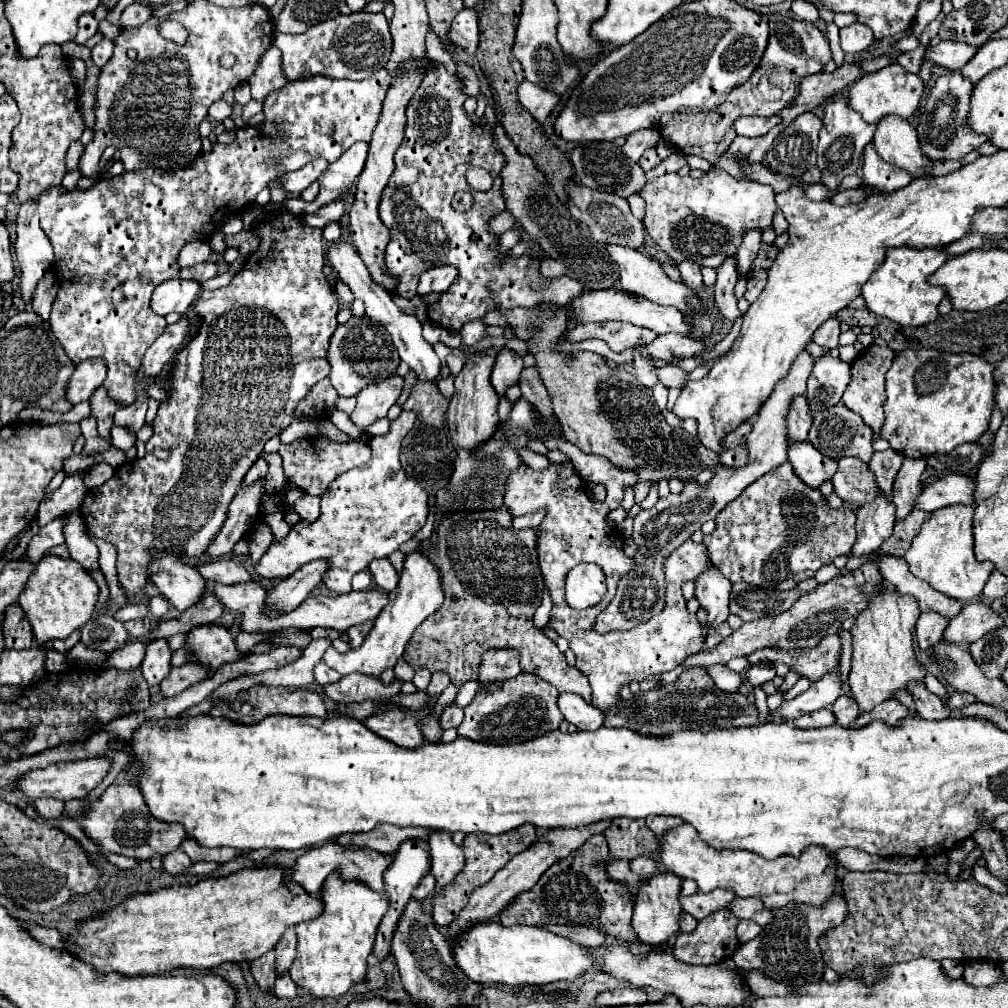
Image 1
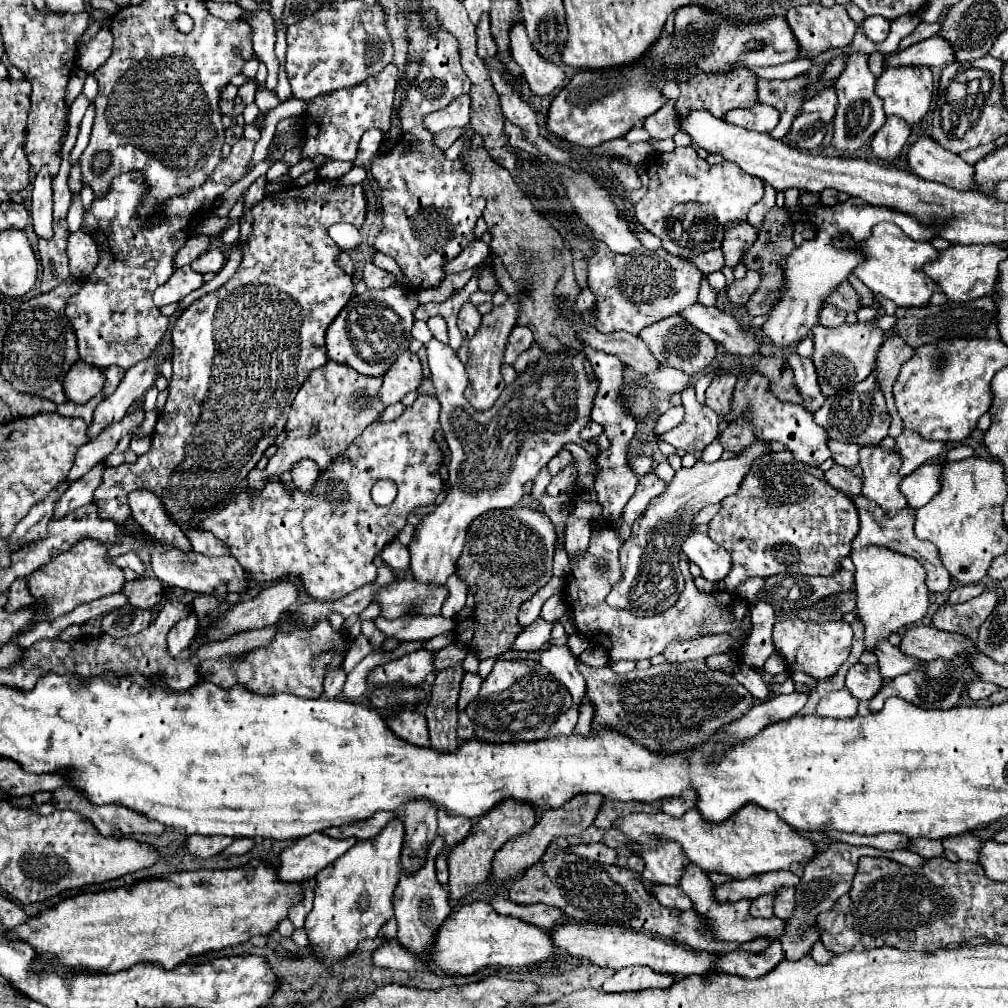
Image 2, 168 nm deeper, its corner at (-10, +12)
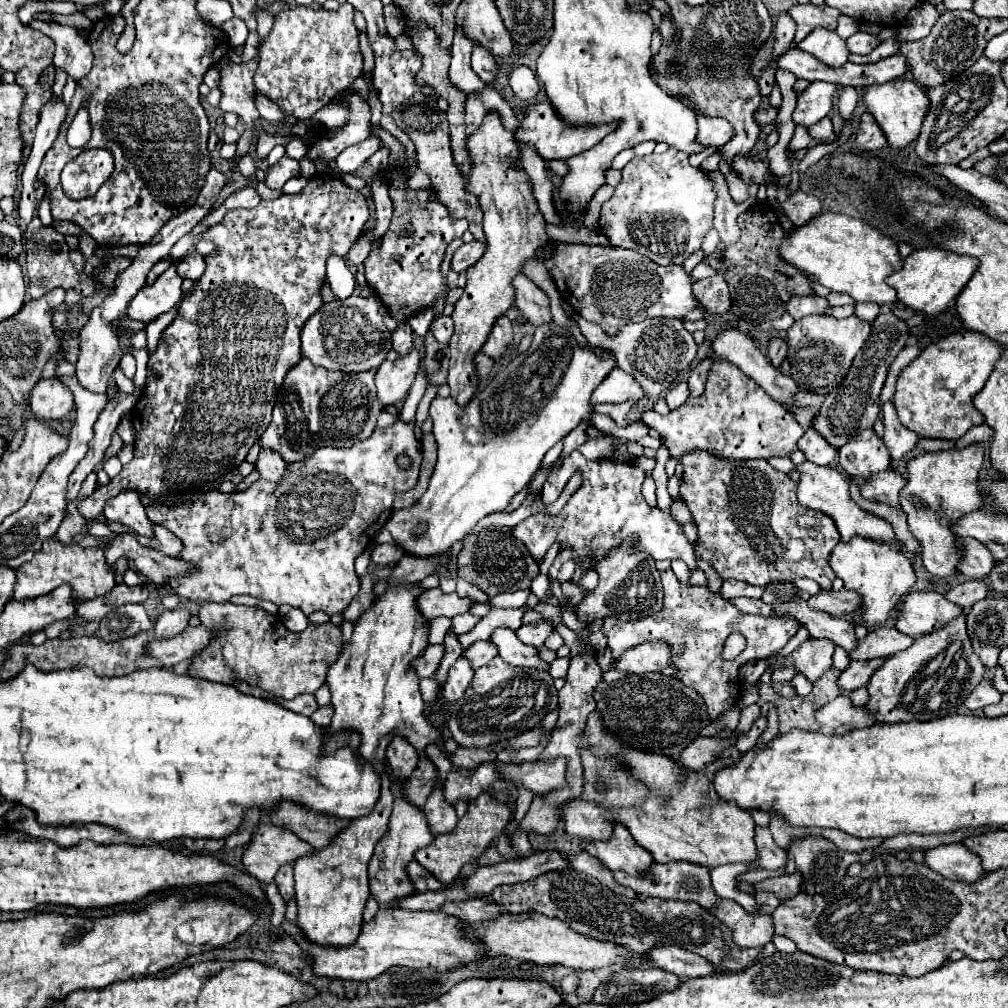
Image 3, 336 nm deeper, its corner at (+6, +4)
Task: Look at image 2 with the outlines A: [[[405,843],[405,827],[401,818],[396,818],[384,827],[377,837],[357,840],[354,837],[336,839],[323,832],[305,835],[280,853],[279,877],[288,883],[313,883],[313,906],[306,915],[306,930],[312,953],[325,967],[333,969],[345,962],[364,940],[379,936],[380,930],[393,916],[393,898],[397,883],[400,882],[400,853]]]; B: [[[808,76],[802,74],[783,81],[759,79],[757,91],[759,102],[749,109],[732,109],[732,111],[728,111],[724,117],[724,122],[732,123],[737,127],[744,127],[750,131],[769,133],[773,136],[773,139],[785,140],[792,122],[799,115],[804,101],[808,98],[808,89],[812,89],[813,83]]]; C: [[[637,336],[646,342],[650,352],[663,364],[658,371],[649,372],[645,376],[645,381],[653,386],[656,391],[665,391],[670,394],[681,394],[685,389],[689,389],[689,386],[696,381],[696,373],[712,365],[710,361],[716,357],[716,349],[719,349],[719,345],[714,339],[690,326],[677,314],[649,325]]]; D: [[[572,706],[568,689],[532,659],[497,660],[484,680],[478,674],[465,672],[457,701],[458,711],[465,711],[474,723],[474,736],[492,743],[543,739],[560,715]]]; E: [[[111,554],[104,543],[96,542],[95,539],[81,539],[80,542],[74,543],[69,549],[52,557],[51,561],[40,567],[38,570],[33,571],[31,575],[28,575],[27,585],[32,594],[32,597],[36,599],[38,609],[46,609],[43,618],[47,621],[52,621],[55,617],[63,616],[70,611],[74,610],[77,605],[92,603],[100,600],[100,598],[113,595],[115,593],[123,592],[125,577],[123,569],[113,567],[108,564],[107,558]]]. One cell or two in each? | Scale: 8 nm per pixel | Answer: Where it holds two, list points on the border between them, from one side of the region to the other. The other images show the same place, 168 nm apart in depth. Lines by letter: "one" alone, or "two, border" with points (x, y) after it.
A: two, border (357, 840), (330, 865), (322, 869), (314, 877), (313, 883)
B: two, border (759, 102), (761, 101), (773, 106), (779, 114), (777, 123), (768, 132)
C: two, border (663, 366), (674, 366), (694, 376)
D: two, border (483, 680), (476, 696), (465, 707), (465, 710)
E: one

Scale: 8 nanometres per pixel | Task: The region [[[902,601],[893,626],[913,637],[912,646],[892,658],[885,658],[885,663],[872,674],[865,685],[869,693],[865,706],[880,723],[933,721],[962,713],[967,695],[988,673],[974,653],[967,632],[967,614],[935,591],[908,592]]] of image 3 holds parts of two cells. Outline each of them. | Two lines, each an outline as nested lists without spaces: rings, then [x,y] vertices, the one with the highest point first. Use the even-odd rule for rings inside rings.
[[[935,591],[908,592],[893,626],[909,637],[931,634],[964,613],[961,607]]]
[[[963,613],[938,631],[913,638],[912,646],[907,650],[899,651],[892,658],[885,658],[885,663],[865,685],[869,693],[865,706],[874,712],[877,722],[933,721],[964,711],[967,695],[988,673],[987,667],[974,653],[966,617],[967,614]]]

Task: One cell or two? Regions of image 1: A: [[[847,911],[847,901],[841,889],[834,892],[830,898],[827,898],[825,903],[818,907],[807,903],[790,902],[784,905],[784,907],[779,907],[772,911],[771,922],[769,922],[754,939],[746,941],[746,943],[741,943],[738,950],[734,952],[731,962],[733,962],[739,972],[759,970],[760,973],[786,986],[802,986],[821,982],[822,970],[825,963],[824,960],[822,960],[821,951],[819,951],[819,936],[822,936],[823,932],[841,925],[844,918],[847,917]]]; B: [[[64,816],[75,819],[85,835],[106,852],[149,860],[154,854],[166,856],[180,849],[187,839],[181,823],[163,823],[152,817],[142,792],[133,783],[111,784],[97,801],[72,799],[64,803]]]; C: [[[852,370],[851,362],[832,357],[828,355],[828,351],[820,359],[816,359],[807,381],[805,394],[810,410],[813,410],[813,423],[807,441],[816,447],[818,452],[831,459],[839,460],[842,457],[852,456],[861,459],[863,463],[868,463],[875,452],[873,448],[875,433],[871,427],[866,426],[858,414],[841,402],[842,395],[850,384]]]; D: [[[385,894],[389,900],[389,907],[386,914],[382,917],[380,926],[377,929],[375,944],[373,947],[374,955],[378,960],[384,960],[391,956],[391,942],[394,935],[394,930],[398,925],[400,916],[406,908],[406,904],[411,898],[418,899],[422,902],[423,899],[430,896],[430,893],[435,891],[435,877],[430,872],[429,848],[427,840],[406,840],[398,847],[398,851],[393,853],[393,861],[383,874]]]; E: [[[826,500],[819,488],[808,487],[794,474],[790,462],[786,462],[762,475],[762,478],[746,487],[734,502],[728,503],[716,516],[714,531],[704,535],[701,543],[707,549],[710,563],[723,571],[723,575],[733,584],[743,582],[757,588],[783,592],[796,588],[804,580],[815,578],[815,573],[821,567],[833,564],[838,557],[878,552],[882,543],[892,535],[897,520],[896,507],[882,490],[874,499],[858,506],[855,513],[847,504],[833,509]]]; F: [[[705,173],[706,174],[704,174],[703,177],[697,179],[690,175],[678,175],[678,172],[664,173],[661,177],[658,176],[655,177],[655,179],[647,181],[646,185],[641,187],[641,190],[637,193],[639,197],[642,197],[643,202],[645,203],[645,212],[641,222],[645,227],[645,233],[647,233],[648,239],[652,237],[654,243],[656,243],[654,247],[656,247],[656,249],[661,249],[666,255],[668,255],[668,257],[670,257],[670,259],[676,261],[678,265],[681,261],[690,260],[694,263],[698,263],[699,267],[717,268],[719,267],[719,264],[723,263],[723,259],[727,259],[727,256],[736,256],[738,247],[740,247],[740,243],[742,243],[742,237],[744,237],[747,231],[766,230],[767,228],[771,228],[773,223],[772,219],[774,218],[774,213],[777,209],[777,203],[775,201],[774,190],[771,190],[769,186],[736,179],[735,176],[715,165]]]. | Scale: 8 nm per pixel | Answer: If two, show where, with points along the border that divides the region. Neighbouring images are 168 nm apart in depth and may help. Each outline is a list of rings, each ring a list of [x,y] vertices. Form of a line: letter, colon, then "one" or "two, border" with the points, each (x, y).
A: one
B: one
C: two, border (841, 402), (827, 408), (813, 412)
D: two, border (429, 872), (420, 879), (411, 892), (413, 897)
E: two, border (855, 513), (854, 527), (856, 537), (851, 547), (851, 553)
F: one

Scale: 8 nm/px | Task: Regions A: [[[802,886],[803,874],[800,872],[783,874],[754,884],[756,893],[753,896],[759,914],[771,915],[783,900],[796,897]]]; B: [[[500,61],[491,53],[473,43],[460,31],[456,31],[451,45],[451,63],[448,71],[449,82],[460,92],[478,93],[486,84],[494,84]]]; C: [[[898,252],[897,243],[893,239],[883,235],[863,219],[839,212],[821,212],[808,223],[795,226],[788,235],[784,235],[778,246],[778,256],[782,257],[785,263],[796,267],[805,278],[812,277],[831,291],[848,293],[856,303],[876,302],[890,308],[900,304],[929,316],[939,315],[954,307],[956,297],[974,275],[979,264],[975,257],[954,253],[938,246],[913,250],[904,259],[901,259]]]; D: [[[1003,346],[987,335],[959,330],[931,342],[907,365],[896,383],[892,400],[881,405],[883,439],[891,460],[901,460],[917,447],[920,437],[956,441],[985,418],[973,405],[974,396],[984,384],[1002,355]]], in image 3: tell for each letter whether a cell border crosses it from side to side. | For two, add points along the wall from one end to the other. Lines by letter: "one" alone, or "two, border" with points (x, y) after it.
A: two, border (756, 892), (758, 890), (771, 891), (782, 900)
B: two, border (473, 43), (470, 66), (485, 84)
C: two, border (903, 259), (901, 267), (893, 270), (885, 279), (895, 291), (898, 303)
D: two, border (891, 400), (899, 420), (919, 437)

